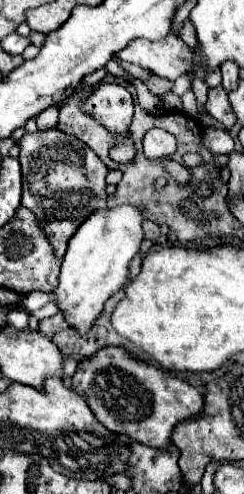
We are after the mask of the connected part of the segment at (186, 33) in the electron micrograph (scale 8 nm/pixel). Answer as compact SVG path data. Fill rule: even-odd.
M186 20L184 26L180 28L180 34L178 34L190 48L198 48L198 40L196 40L196 32L192 30L192 22Z

